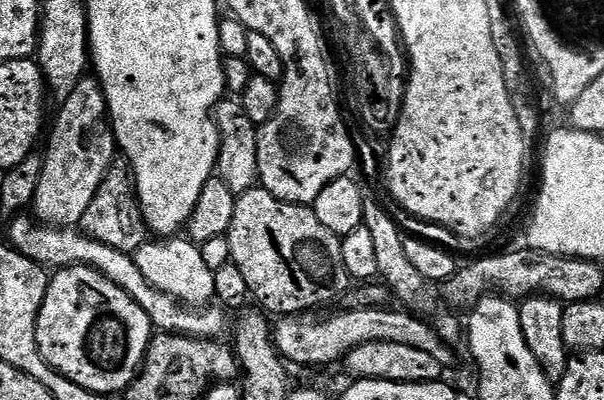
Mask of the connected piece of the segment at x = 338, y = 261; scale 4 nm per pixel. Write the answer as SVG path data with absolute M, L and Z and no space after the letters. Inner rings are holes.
M260 186L252 188L237 197L235 218L231 218L227 239L229 259L239 266L243 279L247 281L250 297L274 317L295 316L317 310L313 308L329 304L341 295L342 299L350 291L351 277L347 274L347 266L343 266L341 237L327 230L327 226L315 218L312 207L283 202Z

